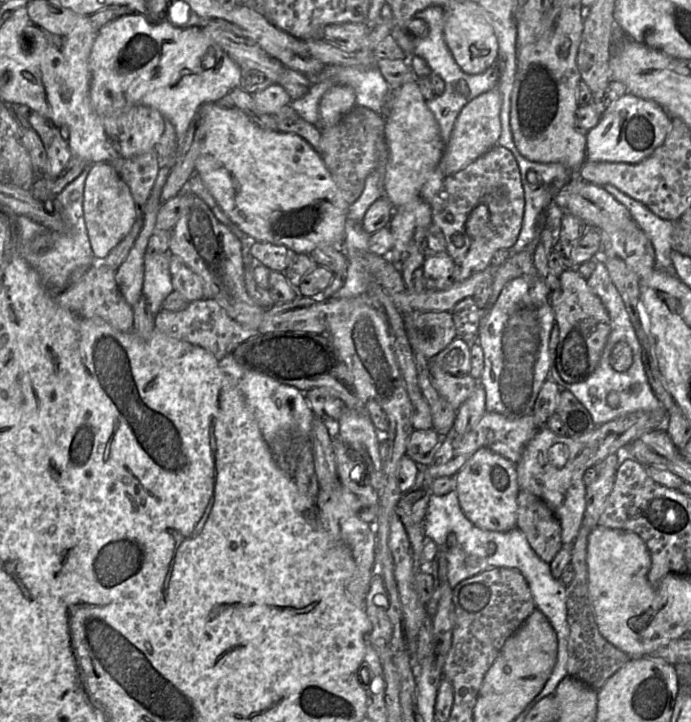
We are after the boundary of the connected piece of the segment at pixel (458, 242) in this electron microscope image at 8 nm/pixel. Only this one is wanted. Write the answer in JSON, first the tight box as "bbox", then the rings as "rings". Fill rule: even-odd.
{"bbox":[431,145,525,282],"rings":[[[496,145],[466,168],[445,177],[431,207],[432,224],[443,232],[446,252],[454,263],[453,282],[464,281],[484,271],[497,251],[512,249],[522,228],[525,195],[513,153]],[[480,205],[487,207],[488,221],[481,236],[471,240],[466,234],[466,222],[471,212]]]}

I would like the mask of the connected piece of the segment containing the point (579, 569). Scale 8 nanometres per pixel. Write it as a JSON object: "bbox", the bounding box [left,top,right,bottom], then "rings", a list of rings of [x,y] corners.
{"bbox":[566,525,631,690],"rings":[[[582,525],[577,538],[573,542],[570,563],[574,567],[575,575],[566,590],[567,621],[570,629],[567,670],[568,676],[599,690],[611,676],[631,660],[631,657],[610,644],[600,634],[595,620],[588,591],[587,545],[590,533],[591,530]]]}

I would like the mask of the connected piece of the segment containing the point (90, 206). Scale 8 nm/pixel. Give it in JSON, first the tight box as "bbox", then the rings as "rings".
{"bbox":[83,162,139,262],"rings":[[[107,162],[93,164],[84,187],[83,214],[87,234],[96,262],[108,254],[127,236],[138,218],[139,207],[128,185]]]}

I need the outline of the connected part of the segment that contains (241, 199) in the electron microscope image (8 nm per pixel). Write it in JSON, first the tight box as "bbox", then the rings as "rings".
{"bbox":[194,103,350,253],"rings":[[[208,103],[200,106],[196,112],[200,125],[204,124],[204,138],[201,144],[199,155],[195,161],[194,172],[201,182],[206,186],[217,204],[225,215],[234,223],[249,241],[268,242],[275,245],[283,245],[294,253],[310,253],[320,245],[340,245],[344,240],[345,222],[350,205],[347,203],[341,190],[333,180],[327,169],[322,155],[313,148],[302,137],[284,133],[263,127],[254,123],[246,114],[236,109],[225,109],[216,103]]]}

